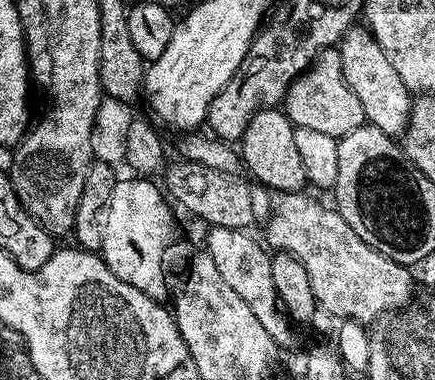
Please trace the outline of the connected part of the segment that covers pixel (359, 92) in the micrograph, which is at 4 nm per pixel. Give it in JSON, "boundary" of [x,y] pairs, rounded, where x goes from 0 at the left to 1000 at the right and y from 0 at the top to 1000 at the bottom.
{"boundary":[[[811,71],[775,126],[784,145],[793,208],[821,261],[830,261],[830,282],[839,282],[841,326],[885,345],[885,355],[897,361],[915,363],[933,353],[936,316],[945,311],[949,247],[931,229],[931,218],[922,218],[922,197],[903,187],[894,155],[885,155],[885,139],[862,111],[853,79],[841,71]]]}

